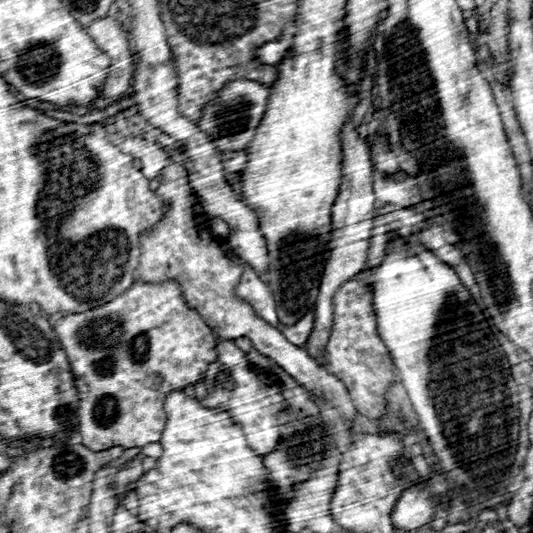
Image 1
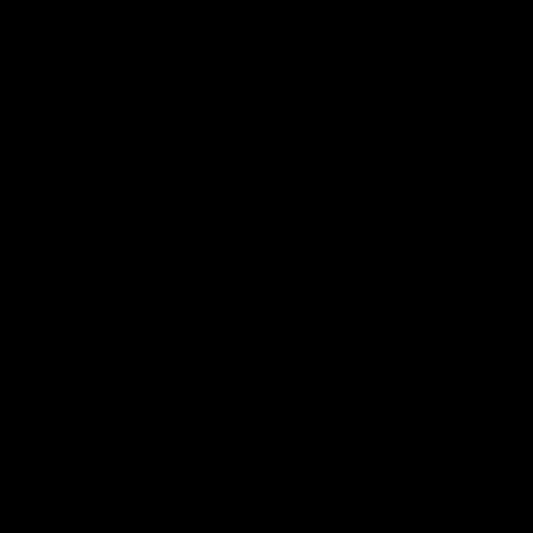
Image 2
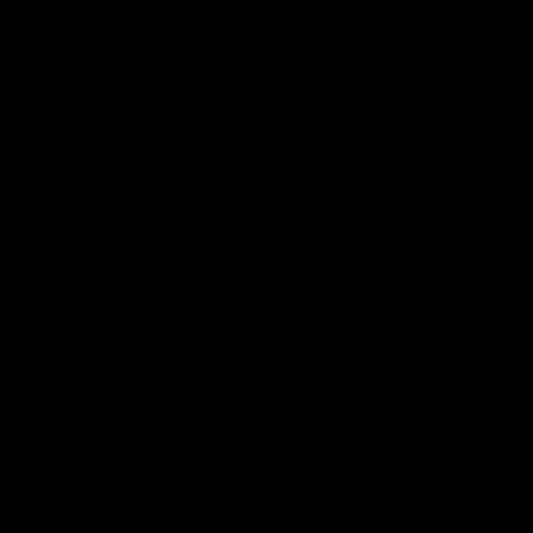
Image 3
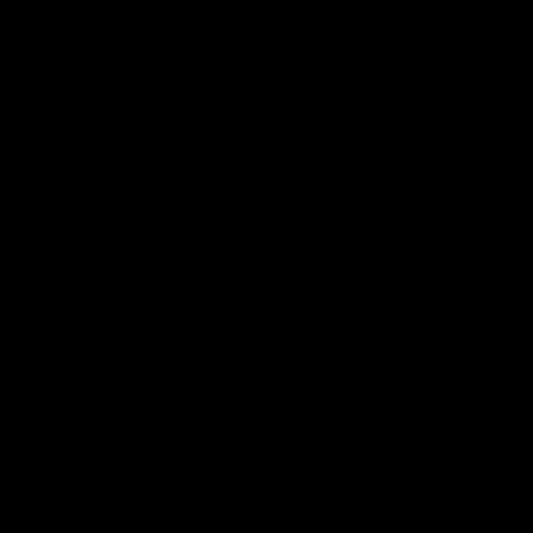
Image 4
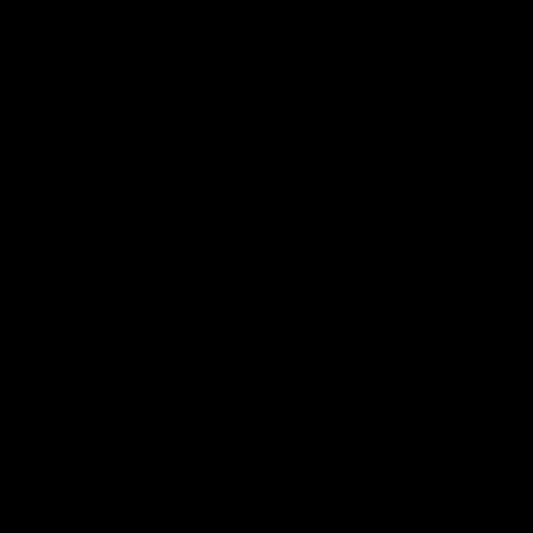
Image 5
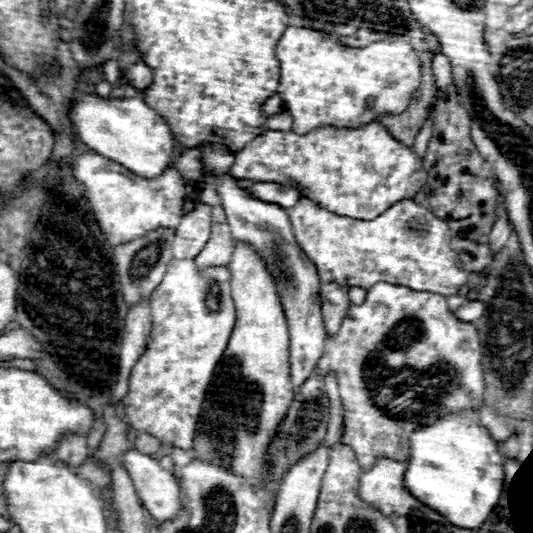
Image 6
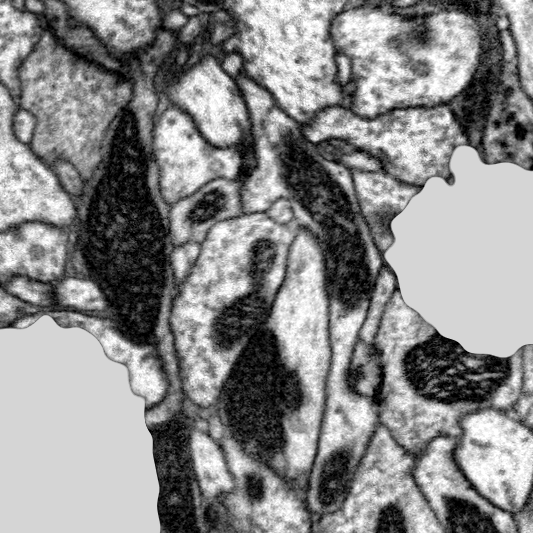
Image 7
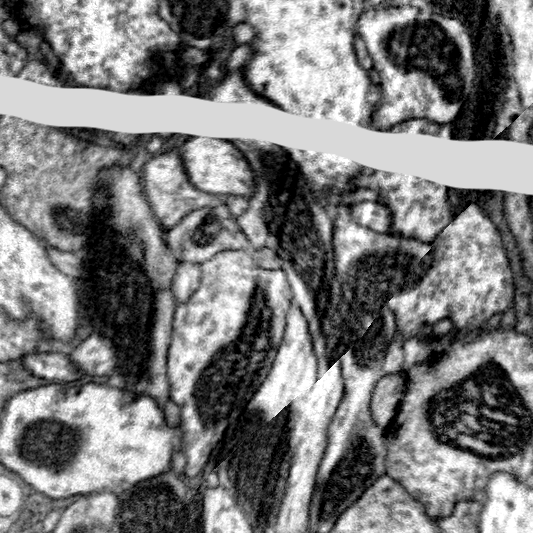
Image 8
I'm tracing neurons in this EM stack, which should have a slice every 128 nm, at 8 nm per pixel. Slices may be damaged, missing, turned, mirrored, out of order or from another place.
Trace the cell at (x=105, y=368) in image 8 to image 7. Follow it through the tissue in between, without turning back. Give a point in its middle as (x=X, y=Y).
(x=81, y=294)

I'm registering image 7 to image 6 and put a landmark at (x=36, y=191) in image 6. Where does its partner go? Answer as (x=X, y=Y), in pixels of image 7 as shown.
(x=99, y=147)

